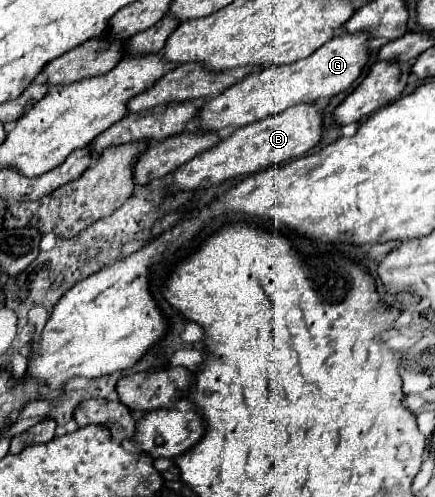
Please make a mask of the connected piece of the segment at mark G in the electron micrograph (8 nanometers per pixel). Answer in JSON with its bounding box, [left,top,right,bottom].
[195,31,369,131]

